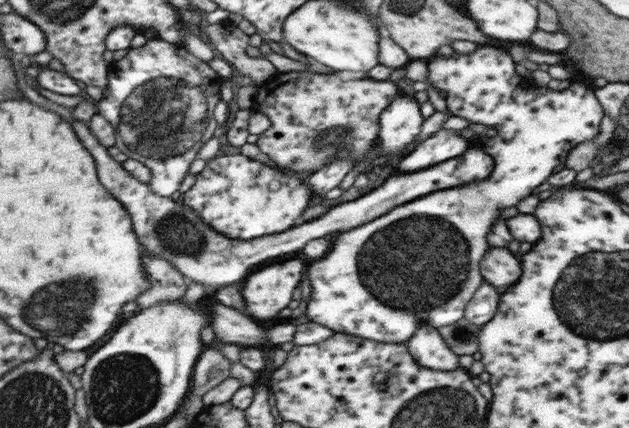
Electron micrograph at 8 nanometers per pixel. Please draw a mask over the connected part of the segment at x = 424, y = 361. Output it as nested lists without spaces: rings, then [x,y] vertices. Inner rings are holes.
[[[421,327],[421,331],[413,331],[413,339],[405,341],[405,345],[409,351],[413,351],[413,359],[417,359],[417,364],[422,367],[431,367],[432,371],[455,371],[459,369],[457,365],[457,357],[453,357],[453,353],[443,339],[437,335],[437,330],[429,327]]]

